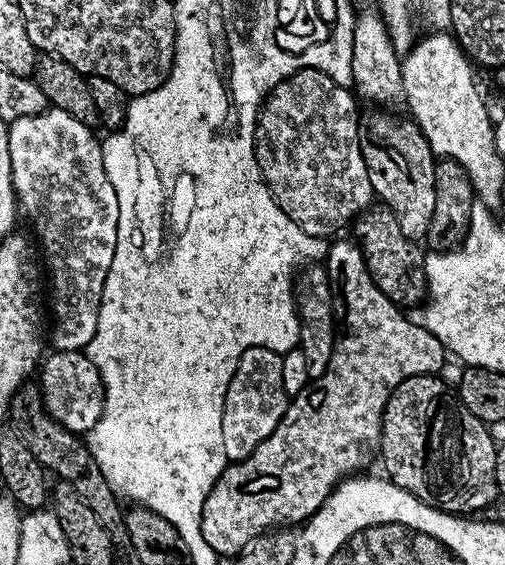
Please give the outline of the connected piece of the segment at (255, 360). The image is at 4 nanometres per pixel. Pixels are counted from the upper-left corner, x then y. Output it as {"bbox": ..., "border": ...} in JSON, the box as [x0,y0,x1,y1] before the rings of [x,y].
{"bbox":[222,347,288,461],"border":[[[253,347],[244,352],[236,365],[236,373],[228,385],[224,401],[222,432],[227,460],[237,461],[248,457],[276,429],[284,417],[288,396],[284,389],[282,355],[272,349]]]}

